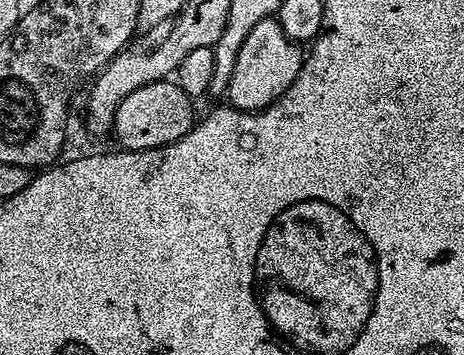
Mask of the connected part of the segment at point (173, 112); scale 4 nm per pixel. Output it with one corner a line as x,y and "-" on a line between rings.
165,80
162,82
151,82
142,88
134,88
122,104
114,112
111,133
116,134
116,138
121,147
126,150
149,150
170,144
192,129
194,117
192,118
193,99
180,87
175,80

